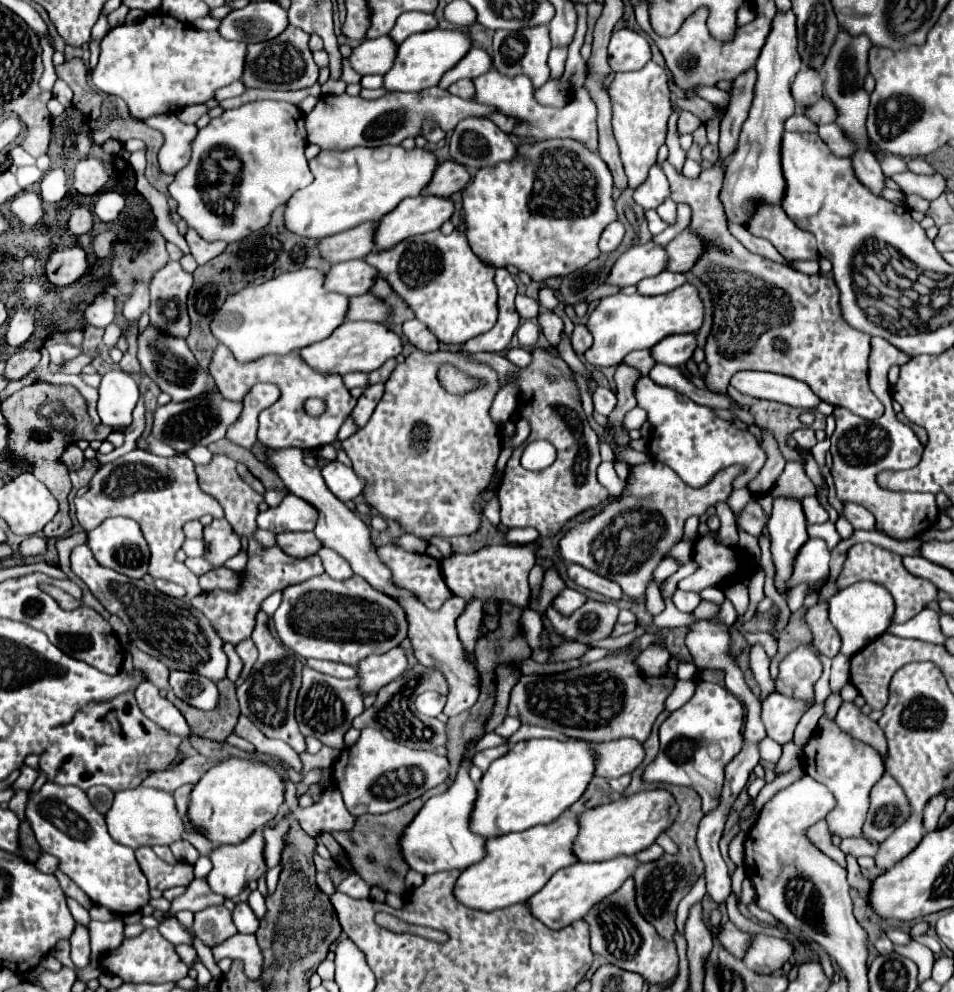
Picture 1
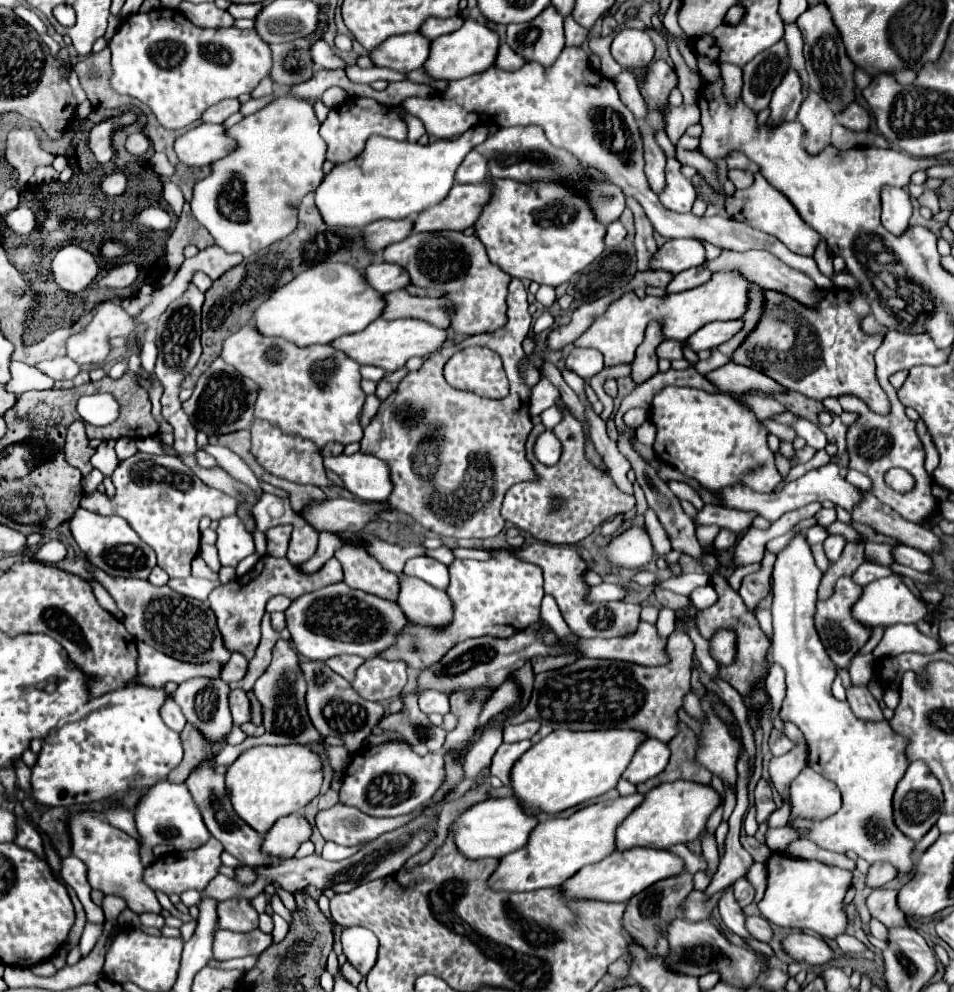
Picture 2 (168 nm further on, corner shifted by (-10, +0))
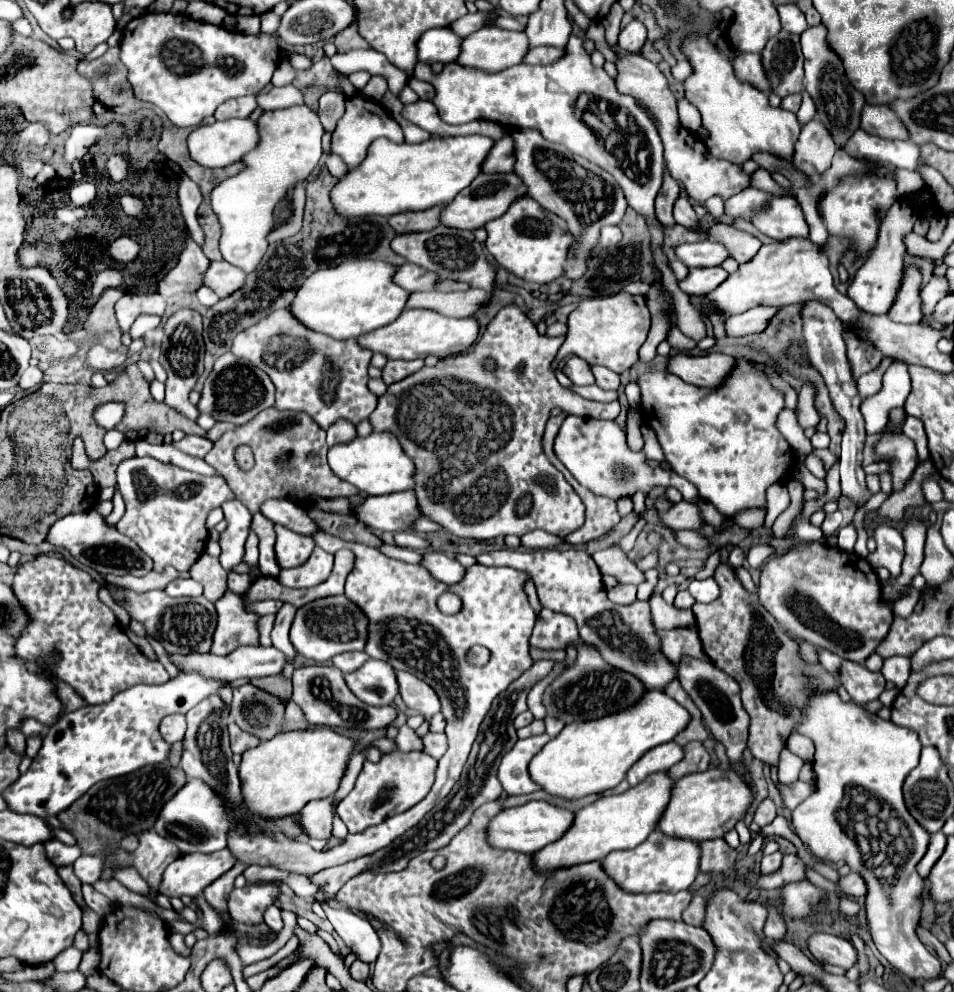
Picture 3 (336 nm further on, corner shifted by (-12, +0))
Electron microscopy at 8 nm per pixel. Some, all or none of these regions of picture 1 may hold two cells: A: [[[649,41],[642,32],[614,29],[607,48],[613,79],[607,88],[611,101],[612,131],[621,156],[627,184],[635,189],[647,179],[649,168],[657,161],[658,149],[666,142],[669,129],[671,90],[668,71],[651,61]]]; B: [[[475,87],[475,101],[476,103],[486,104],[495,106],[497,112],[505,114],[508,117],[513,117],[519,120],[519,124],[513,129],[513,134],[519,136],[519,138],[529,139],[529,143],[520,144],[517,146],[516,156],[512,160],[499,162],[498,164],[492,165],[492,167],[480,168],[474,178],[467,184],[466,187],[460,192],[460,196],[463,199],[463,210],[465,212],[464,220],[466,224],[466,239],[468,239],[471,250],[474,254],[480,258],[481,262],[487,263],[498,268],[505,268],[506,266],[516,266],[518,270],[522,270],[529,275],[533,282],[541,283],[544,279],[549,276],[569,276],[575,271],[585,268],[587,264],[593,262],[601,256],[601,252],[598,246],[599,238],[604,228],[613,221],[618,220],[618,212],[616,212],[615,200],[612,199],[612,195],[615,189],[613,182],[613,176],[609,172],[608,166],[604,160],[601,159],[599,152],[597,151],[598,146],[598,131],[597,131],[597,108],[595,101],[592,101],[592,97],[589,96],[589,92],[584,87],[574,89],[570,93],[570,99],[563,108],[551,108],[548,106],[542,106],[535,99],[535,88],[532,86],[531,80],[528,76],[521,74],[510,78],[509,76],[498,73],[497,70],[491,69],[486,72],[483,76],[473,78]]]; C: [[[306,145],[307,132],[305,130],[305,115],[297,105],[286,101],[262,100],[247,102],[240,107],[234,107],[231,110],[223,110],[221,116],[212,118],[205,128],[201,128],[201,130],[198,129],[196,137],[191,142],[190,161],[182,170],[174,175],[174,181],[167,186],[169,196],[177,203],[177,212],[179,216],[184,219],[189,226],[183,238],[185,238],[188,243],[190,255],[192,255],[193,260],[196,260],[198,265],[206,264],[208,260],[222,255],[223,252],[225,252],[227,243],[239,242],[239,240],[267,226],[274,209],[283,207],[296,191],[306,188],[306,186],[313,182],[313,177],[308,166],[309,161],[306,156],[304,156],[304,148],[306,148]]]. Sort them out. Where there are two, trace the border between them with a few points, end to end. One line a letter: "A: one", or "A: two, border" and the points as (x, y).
A: two, border (650, 61), (639, 69), (621, 71), (614, 74)
B: two, border (530, 142), (547, 138), (574, 138), (596, 151)
C: two, border (189, 227), (192, 227), (204, 239), (210, 241), (221, 239), (227, 242)

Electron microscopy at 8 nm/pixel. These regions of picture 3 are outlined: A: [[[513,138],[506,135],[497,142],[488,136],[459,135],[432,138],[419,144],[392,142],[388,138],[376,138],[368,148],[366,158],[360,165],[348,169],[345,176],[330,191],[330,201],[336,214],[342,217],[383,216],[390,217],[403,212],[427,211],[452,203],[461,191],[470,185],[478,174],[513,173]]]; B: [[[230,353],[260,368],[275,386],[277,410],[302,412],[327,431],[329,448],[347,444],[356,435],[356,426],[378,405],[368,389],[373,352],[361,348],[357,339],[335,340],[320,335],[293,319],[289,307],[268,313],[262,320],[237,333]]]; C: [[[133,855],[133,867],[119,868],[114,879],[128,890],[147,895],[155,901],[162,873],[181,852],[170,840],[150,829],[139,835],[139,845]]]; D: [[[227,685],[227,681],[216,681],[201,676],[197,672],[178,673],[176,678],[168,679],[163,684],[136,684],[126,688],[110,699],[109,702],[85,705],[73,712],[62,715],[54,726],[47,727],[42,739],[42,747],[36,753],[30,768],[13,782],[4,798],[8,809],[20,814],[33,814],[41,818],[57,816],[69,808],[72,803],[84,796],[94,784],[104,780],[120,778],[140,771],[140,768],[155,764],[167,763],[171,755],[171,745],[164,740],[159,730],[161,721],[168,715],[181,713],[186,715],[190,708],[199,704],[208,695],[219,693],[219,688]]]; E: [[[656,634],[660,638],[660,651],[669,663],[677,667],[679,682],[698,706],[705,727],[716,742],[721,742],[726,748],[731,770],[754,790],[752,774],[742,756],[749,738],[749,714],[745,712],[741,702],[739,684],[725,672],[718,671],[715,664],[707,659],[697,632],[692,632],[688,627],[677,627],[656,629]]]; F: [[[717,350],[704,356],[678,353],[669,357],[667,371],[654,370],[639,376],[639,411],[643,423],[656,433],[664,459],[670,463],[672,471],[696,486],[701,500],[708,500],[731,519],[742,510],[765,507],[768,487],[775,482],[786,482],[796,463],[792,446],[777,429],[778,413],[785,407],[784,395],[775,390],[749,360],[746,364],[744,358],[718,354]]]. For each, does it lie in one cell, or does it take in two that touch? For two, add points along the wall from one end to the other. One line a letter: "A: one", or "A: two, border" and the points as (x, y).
A: two, border (495, 142), (481, 161), (481, 172)
B: two, border (355, 426), (350, 421), (340, 418), (327, 431)
C: two, border (133, 866), (151, 889), (151, 892), (147, 895)
D: one
E: two, border (706, 659), (684, 657), (679, 662), (678, 667)
F: two, border (736, 358), (734, 368), (721, 385), (714, 388), (688, 383), (674, 373), (666, 371)

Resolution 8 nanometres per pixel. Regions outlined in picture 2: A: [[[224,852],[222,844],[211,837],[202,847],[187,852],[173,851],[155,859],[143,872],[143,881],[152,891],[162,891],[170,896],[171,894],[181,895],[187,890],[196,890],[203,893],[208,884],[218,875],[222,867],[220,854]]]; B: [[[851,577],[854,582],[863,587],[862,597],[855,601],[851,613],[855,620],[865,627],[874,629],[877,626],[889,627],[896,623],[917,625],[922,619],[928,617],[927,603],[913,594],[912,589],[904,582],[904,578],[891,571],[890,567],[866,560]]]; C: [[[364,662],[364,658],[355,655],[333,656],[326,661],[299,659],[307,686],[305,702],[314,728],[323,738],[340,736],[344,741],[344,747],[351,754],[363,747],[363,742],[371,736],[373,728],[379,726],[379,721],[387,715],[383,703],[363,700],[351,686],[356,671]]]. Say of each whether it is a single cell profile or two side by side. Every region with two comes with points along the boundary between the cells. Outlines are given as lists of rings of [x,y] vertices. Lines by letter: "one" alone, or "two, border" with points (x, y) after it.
A: one
B: two, border (897, 574), (892, 573), (874, 579), (863, 587)
C: two, border (325, 661), (331, 669), (351, 682)

